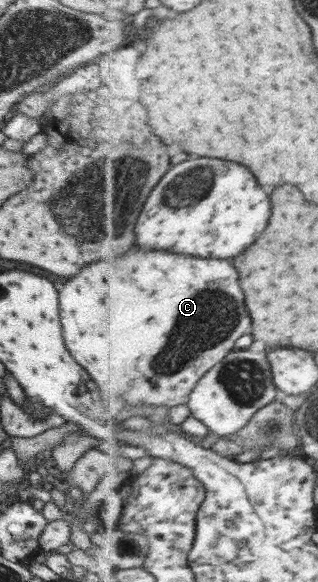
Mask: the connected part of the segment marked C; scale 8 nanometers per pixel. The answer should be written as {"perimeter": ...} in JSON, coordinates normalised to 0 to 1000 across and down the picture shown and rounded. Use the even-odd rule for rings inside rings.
{"perimeter":[[[440,424],[371,445],[283,452],[233,479],[214,479],[189,497],[189,548],[226,613],[283,641],[321,672],[371,672],[365,679],[340,679],[352,682],[340,692],[371,701],[393,718],[409,706],[459,708],[465,698],[591,696],[626,655],[745,600],[742,586],[792,572],[799,562],[755,490],[755,466],[717,445],[465,431]]]}

